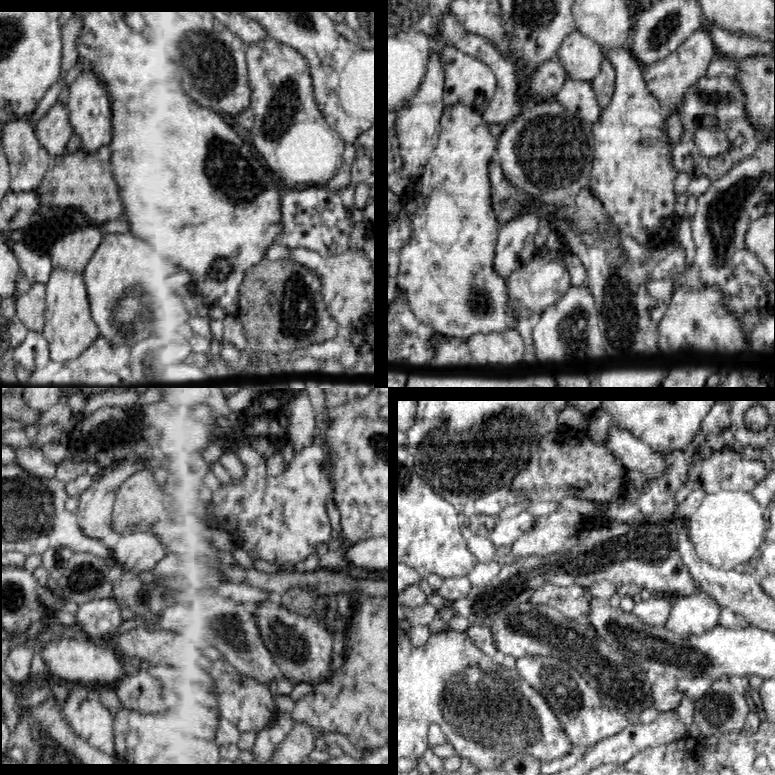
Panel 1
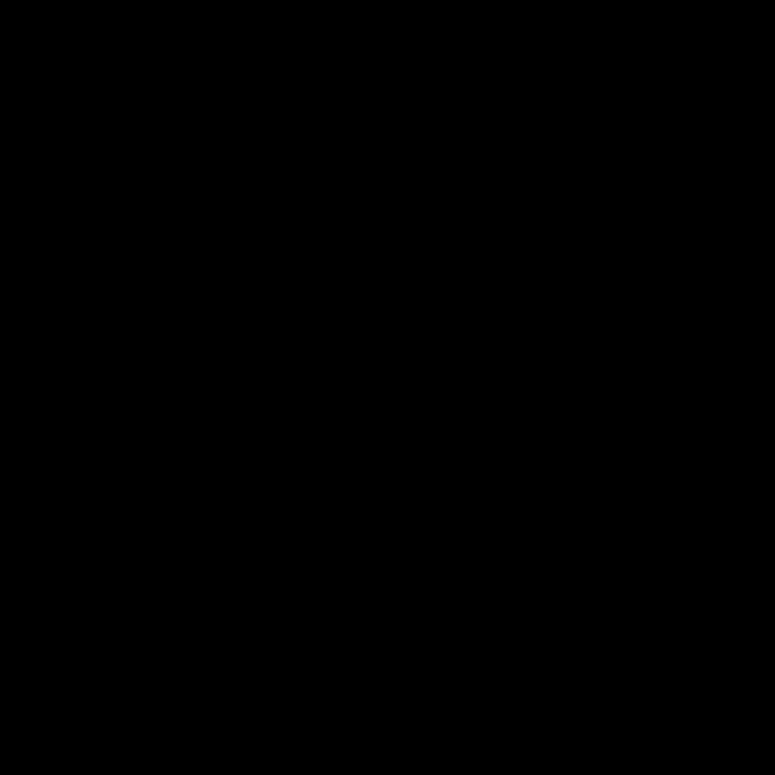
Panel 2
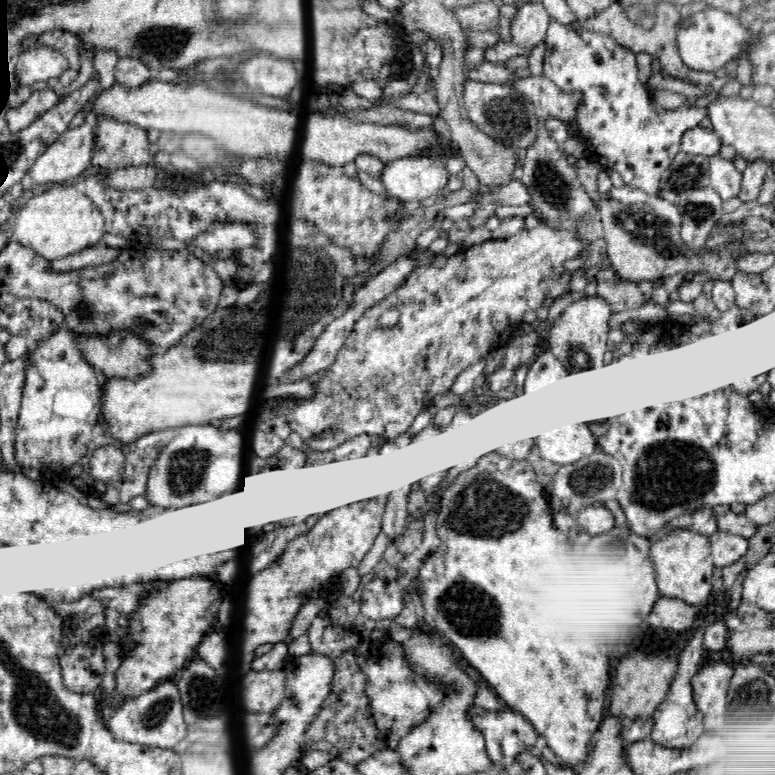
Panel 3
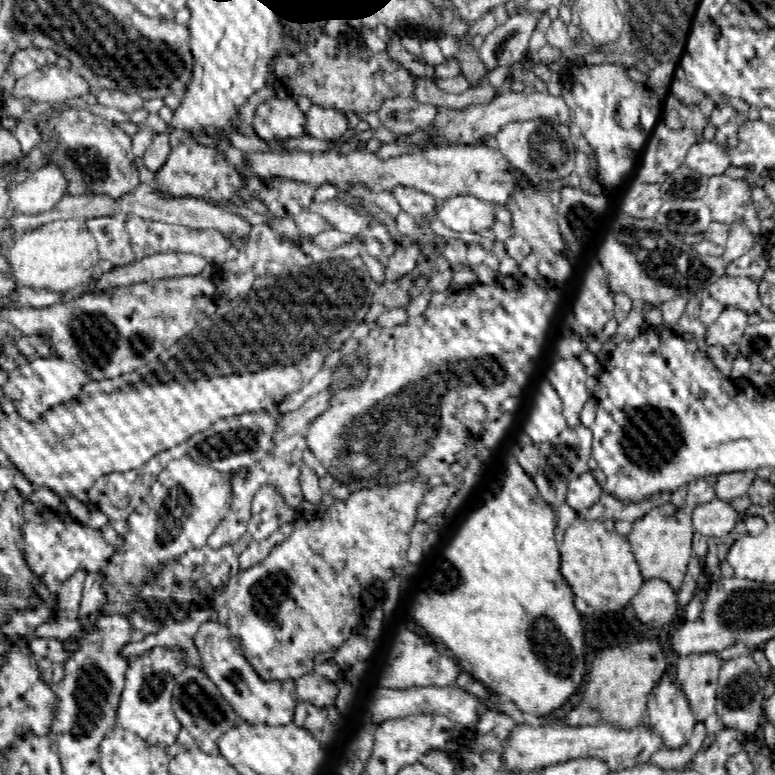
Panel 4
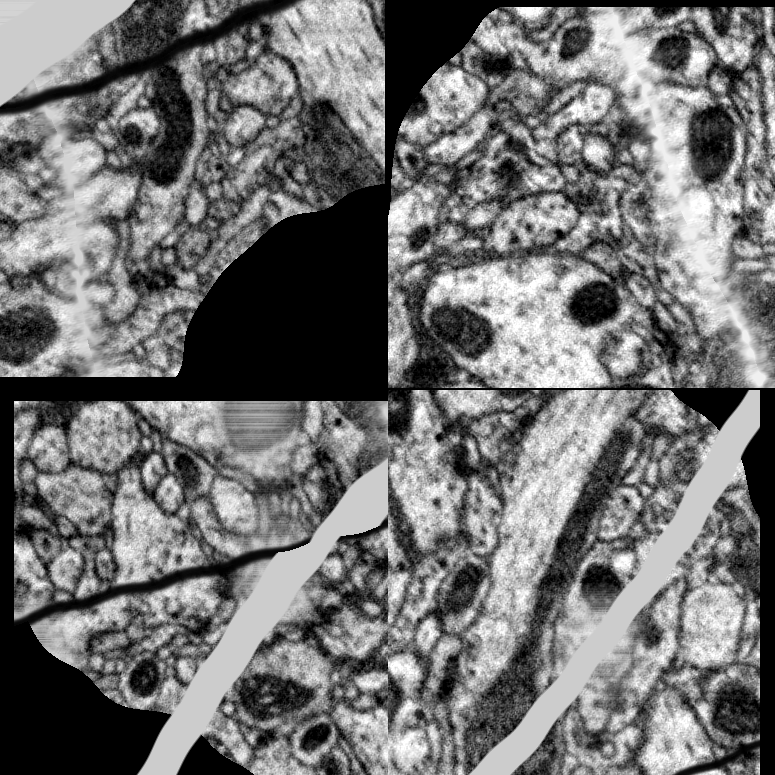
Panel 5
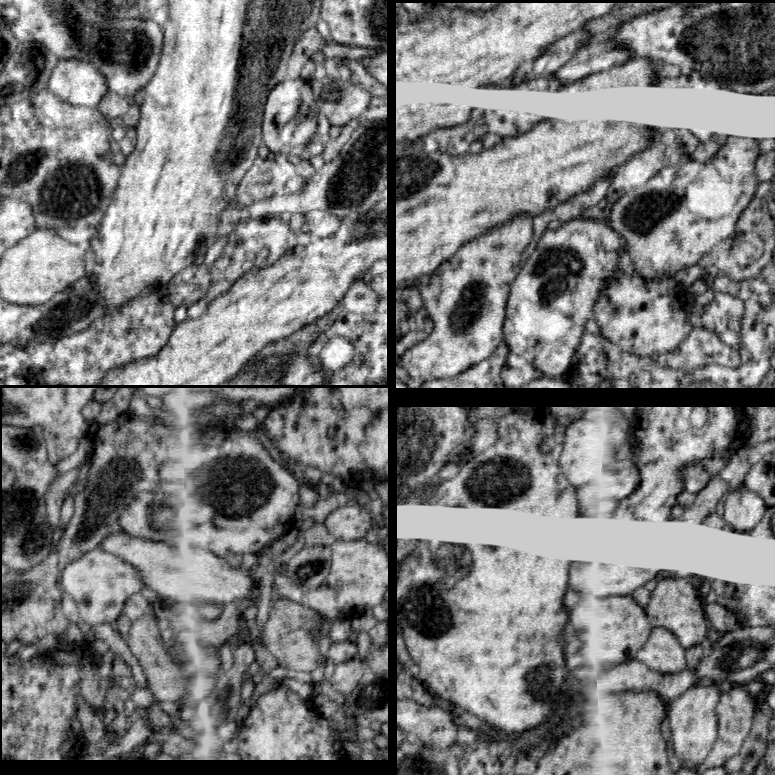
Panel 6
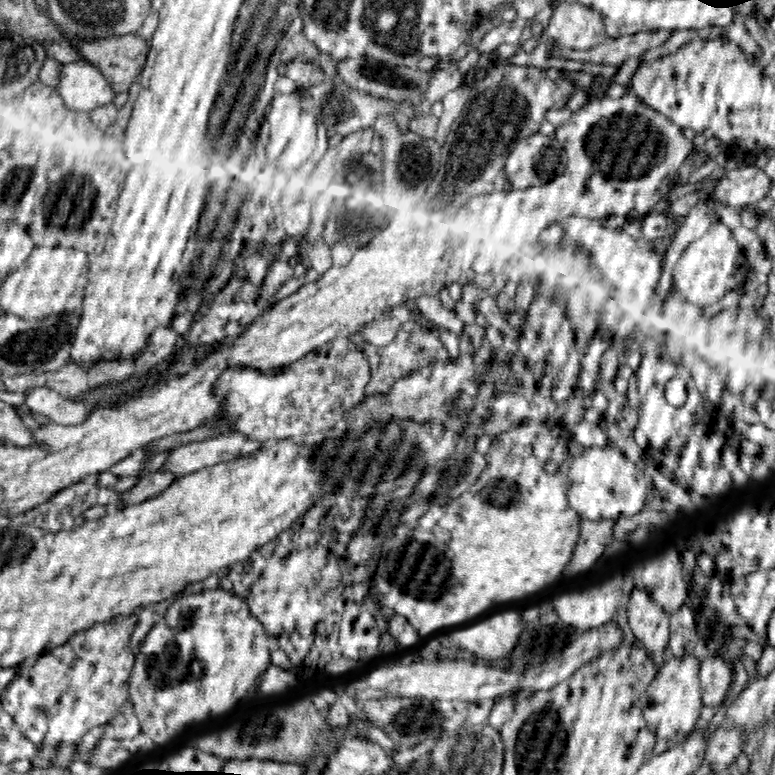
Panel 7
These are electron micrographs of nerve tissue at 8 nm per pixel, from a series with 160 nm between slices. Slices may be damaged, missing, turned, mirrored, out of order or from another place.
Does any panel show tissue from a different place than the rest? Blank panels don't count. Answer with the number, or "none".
none

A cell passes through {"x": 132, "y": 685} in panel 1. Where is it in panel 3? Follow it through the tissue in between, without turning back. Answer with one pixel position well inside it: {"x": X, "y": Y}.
{"x": 623, "y": 134}

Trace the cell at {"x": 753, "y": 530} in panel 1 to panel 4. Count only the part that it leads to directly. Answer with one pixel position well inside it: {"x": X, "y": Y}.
{"x": 62, "y": 255}

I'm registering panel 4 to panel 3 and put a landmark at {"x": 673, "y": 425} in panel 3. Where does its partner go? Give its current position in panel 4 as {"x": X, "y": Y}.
{"x": 646, "y": 389}

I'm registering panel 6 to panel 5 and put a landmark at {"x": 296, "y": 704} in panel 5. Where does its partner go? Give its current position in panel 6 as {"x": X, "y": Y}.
{"x": 299, "y": 603}

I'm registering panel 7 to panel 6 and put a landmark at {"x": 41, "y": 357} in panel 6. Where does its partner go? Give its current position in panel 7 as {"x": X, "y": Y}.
{"x": 51, "y": 368}

